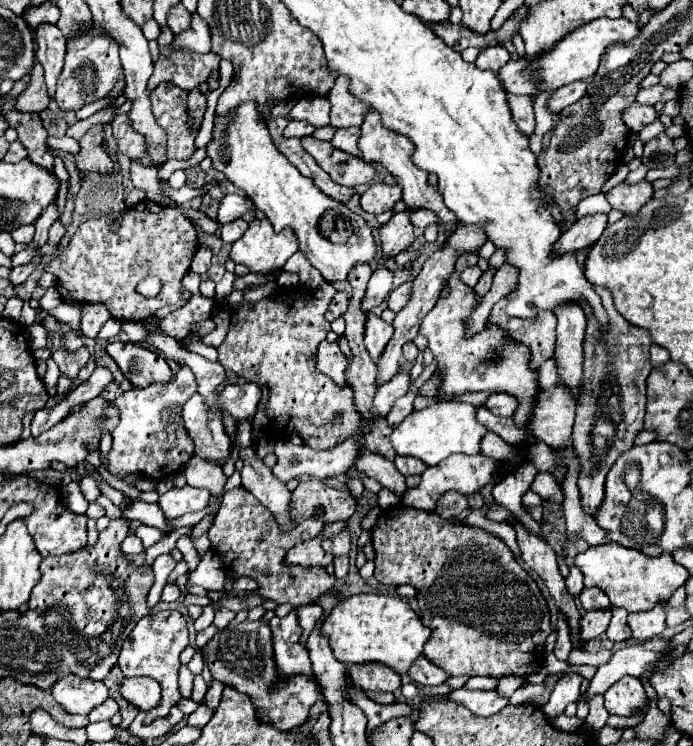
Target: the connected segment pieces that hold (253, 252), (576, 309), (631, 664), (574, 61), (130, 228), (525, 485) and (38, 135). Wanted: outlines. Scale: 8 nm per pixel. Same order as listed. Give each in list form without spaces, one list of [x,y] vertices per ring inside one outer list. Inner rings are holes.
[[[254,220],[250,228],[244,232],[244,236],[232,244],[230,258],[236,264],[244,264],[252,274],[270,274],[274,270],[280,270],[286,264],[286,260],[296,252],[298,252],[298,242],[290,228],[276,234],[268,220]]]
[[[560,304],[556,308],[558,318],[558,340],[556,340],[556,362],[560,368],[562,384],[578,396],[582,378],[582,342],[586,330],[586,314],[580,304]]]
[[[652,638],[644,644],[632,644],[626,648],[620,648],[612,654],[610,662],[598,666],[594,678],[590,680],[588,690],[580,696],[582,702],[588,702],[590,698],[604,694],[614,682],[618,682],[622,676],[636,676],[640,678],[646,668],[650,668],[652,662],[660,660],[664,650],[668,648],[668,640]]]
[[[624,16],[612,20],[612,18],[596,18],[584,26],[580,26],[578,30],[574,30],[572,34],[568,34],[564,40],[560,40],[554,50],[550,50],[548,54],[544,54],[534,66],[542,70],[542,80],[544,84],[540,86],[542,90],[548,88],[560,88],[564,84],[570,84],[574,80],[584,80],[588,76],[592,76],[596,72],[596,68],[600,66],[600,58],[604,56],[606,48],[610,48],[612,44],[626,44],[632,42],[632,38],[636,38],[640,34],[642,26],[638,22],[632,22]]]
[[[150,200],[130,206],[116,232],[108,230],[110,220],[112,216],[84,222],[72,236],[70,246],[46,266],[58,278],[56,288],[62,298],[72,302],[102,302],[116,320],[136,322],[154,316],[162,306],[186,304],[188,290],[182,288],[180,280],[198,250],[194,224],[178,210]],[[146,276],[158,276],[162,282],[162,292],[154,298],[136,292],[138,282]]]
[[[528,462],[528,464],[522,464],[520,468],[512,470],[512,474],[510,474],[508,478],[500,480],[500,482],[492,488],[492,496],[494,496],[494,500],[496,500],[498,504],[506,506],[528,530],[536,532],[536,534],[544,540],[540,524],[538,524],[530,514],[526,514],[526,512],[522,510],[522,502],[520,502],[522,496],[524,496],[524,492],[530,488],[530,484],[532,484],[532,480],[534,480],[536,474],[538,474],[538,470],[534,468],[534,464],[530,464],[530,462]]]
[[[14,100],[6,102],[4,106],[4,116],[10,124],[10,128],[14,128],[18,132],[18,140],[24,144],[24,148],[28,150],[28,158],[44,168],[54,168],[54,160],[48,148],[48,132],[42,126],[42,120],[38,114],[24,114],[24,112],[16,112],[14,108]]]

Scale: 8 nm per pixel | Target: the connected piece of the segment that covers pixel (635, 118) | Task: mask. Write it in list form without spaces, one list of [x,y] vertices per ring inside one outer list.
[[[634,102],[626,112],[624,112],[624,124],[636,134],[640,132],[646,124],[652,124],[658,118],[658,112],[654,110],[654,106],[642,106],[638,102]]]

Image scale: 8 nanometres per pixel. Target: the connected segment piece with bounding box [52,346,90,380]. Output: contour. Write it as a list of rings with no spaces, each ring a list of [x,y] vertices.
[[[84,346],[76,352],[68,352],[68,350],[52,352],[52,360],[58,364],[60,374],[66,374],[66,378],[70,378],[70,380],[78,378],[78,372],[88,362],[88,358],[90,358],[90,354]]]

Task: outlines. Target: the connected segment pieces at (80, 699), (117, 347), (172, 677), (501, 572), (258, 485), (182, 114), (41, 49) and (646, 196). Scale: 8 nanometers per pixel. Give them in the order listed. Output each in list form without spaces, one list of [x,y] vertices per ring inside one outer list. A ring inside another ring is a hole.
[[[68,672],[60,680],[56,680],[50,694],[66,712],[88,714],[94,706],[102,704],[108,698],[108,688],[104,682],[84,680]]]
[[[110,342],[106,346],[108,354],[116,360],[124,376],[138,388],[144,388],[152,382],[168,382],[172,378],[170,366],[166,360],[134,342]]]
[[[158,610],[150,616],[138,620],[132,634],[126,638],[120,650],[118,666],[124,676],[150,676],[160,682],[162,686],[162,700],[160,706],[148,712],[146,722],[152,722],[158,716],[166,716],[170,708],[180,700],[178,690],[178,668],[180,668],[180,652],[188,646],[188,630],[186,618],[178,610]]]
[[[408,506],[386,508],[372,528],[376,550],[374,578],[386,586],[410,584],[416,588],[422,624],[430,626],[432,638],[424,656],[448,672],[448,676],[530,676],[544,664],[544,644],[552,632],[548,604],[530,574],[516,562],[512,550],[484,528],[452,524],[434,512]]]
[[[244,448],[240,452],[240,458],[244,460],[242,468],[242,486],[252,492],[272,514],[276,516],[278,524],[288,530],[290,528],[290,516],[288,516],[288,504],[290,504],[290,490],[286,484],[274,478],[272,470],[256,458],[254,448]]]
[[[162,82],[150,92],[150,100],[152,114],[168,136],[168,160],[190,160],[196,152],[194,138],[198,130],[192,128],[192,116],[188,114],[188,90]]]
[[[40,24],[34,28],[34,36],[36,36],[36,60],[44,66],[48,94],[54,96],[56,80],[62,70],[66,52],[64,34],[54,24]]]
[[[642,180],[634,186],[628,186],[628,184],[618,184],[614,186],[606,198],[610,202],[610,206],[614,210],[620,210],[624,216],[632,216],[636,214],[648,200],[652,200],[652,194],[654,194],[654,188],[650,182]]]

